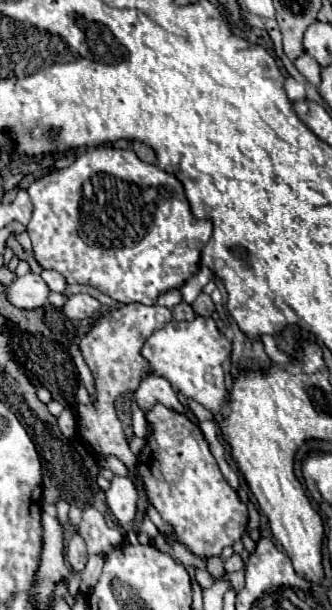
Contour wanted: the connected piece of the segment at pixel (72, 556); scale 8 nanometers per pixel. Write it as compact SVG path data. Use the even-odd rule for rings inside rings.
M77 533L73 535L73 539L67 545L67 559L75 571L81 571L87 563L87 547L83 543L83 537Z

